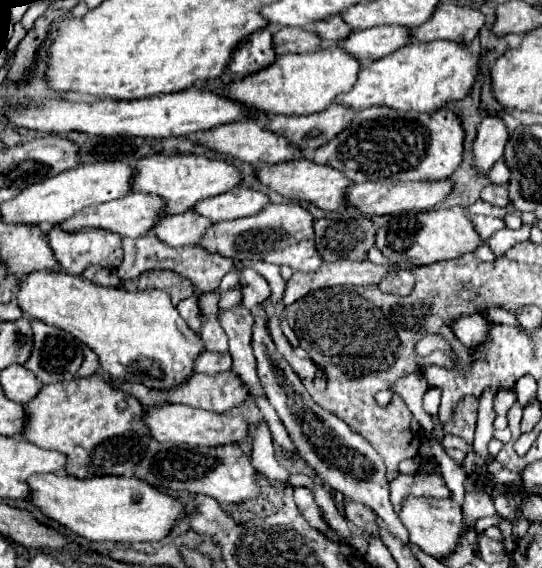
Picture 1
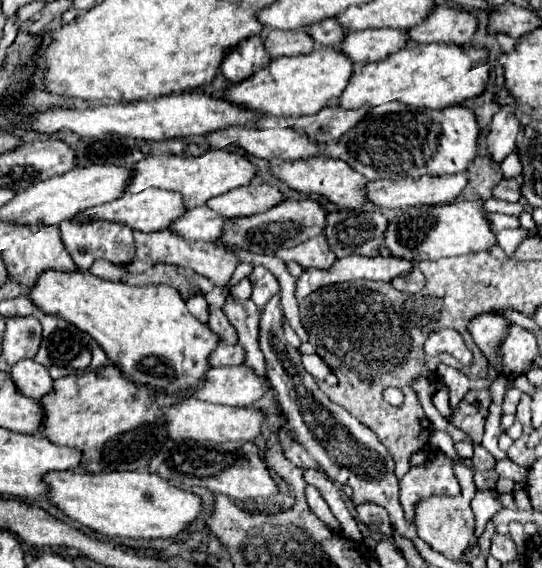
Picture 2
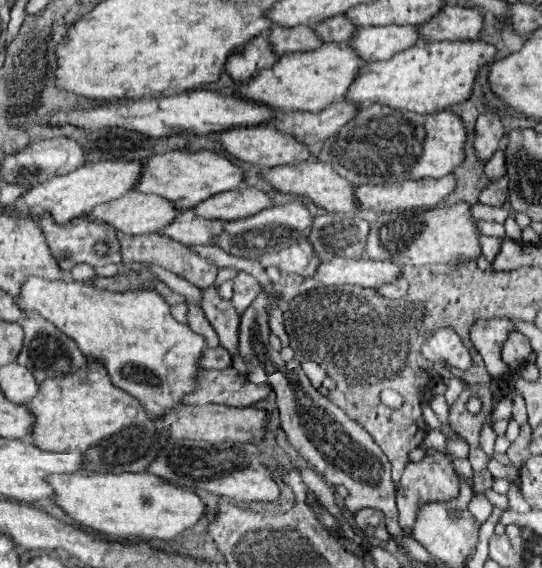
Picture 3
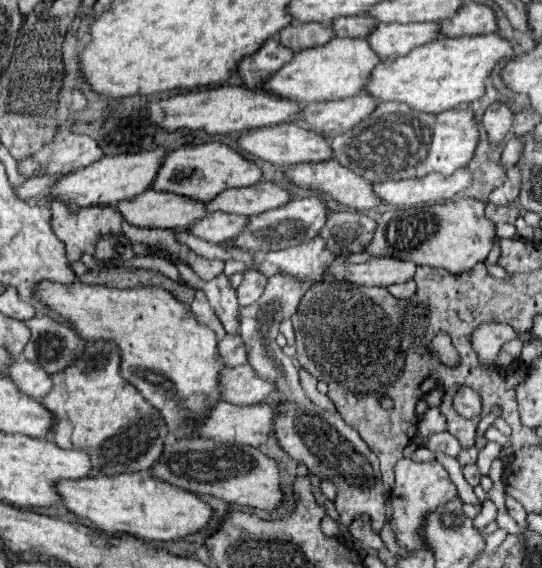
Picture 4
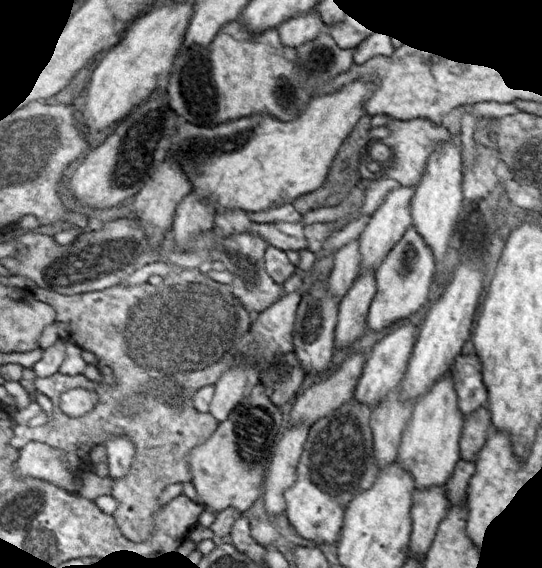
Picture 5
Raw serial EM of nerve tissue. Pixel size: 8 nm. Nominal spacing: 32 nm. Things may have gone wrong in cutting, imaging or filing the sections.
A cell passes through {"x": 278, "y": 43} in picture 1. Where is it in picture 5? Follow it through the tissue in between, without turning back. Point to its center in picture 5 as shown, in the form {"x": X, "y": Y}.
{"x": 476, "y": 429}

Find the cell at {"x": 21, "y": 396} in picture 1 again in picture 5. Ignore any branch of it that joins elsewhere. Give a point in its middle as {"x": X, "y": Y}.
{"x": 295, "y": 32}

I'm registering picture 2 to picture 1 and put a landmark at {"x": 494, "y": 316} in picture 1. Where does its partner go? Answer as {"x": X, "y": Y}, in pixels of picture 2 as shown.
{"x": 504, "y": 312}

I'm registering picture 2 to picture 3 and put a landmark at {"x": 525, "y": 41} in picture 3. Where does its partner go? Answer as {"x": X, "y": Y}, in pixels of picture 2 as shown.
{"x": 522, "y": 43}

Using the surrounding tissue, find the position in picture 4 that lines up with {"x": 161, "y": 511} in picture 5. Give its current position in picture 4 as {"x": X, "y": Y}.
{"x": 523, "y": 275}

